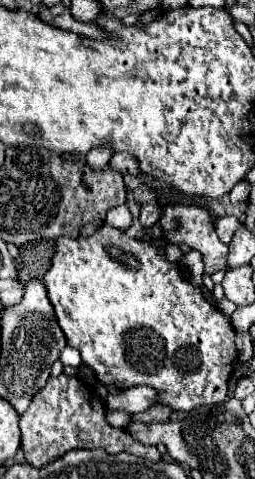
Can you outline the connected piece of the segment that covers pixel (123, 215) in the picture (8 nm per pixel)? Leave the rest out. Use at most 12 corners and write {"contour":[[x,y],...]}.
{"contour":[[114,206],[104,222],[114,228],[128,228],[132,216],[126,206]]}

